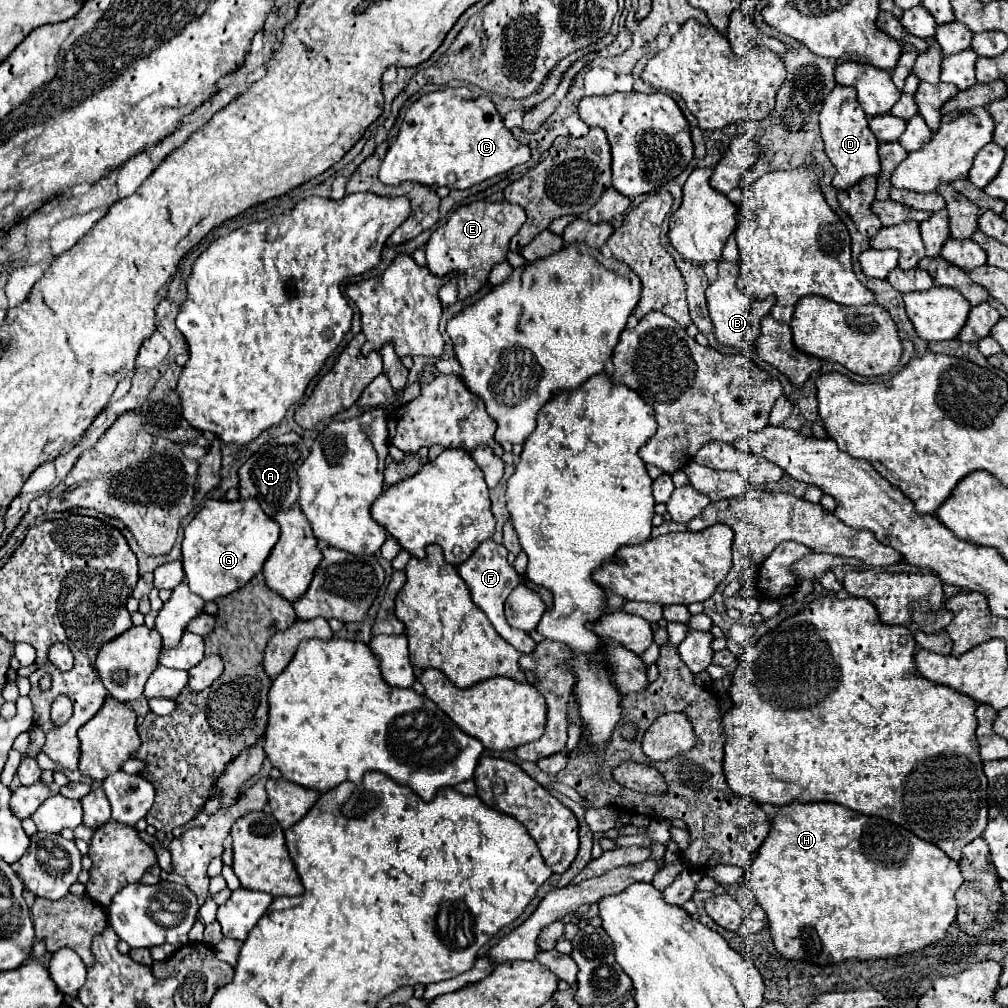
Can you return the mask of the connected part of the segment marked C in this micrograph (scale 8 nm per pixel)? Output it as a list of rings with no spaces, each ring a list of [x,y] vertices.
[[[445,88],[429,92],[415,100],[399,128],[397,140],[389,146],[379,180],[385,186],[399,186],[401,182],[417,182],[423,186],[447,186],[465,190],[491,176],[525,164],[531,152],[519,144],[503,126],[501,116],[489,96],[475,96],[469,88]]]

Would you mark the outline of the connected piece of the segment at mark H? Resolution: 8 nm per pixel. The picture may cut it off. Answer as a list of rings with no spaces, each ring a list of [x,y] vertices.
[[[791,802],[787,806],[781,806],[779,812],[775,814],[775,818],[771,820],[771,830],[769,830],[767,838],[763,840],[763,844],[759,846],[759,854],[757,854],[757,858],[753,860],[753,864],[746,872],[746,877],[751,894],[755,896],[757,904],[767,914],[771,938],[773,938],[773,944],[775,944],[777,952],[783,958],[807,960],[811,964],[837,964],[837,962],[851,960],[851,958],[869,960],[869,958],[899,956],[899,954],[915,952],[915,950],[923,948],[925,944],[937,942],[939,938],[945,936],[949,924],[956,919],[955,892],[963,884],[959,864],[955,860],[951,860],[935,844],[929,844],[929,842],[917,838],[915,834],[911,834],[903,826],[897,826],[897,824],[893,824],[889,820],[883,820],[883,818],[877,820],[877,818],[871,818],[871,816],[863,816],[859,812],[853,812],[853,810],[849,810],[849,808],[841,806],[841,804],[833,804],[833,802],[809,802],[809,804]]]

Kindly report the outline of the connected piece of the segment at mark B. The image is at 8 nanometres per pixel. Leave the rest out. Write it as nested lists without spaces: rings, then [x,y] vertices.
[[[719,260],[717,270],[719,270],[719,278],[705,292],[707,294],[707,310],[709,310],[709,316],[715,326],[715,336],[725,346],[743,348],[749,342],[753,342],[755,336],[759,336],[759,322],[763,316],[767,316],[771,312],[771,308],[775,304],[775,296],[769,296],[765,300],[751,300],[749,296],[745,296],[737,288],[737,276],[739,276],[737,262]]]

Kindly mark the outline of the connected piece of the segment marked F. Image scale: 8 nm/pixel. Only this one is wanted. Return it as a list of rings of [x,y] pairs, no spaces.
[[[485,540],[479,544],[479,548],[469,556],[469,560],[465,560],[461,566],[459,566],[459,574],[461,578],[465,580],[465,584],[469,586],[469,592],[471,592],[471,598],[473,602],[485,612],[485,616],[489,618],[489,622],[493,624],[493,628],[497,630],[497,634],[507,640],[509,644],[513,644],[521,654],[531,654],[535,650],[535,642],[533,638],[523,632],[523,630],[517,630],[517,628],[511,628],[505,620],[505,614],[503,614],[503,608],[505,608],[505,600],[509,598],[511,590],[515,586],[519,586],[523,582],[523,578],[515,572],[515,568],[509,564],[507,560],[507,550],[493,542],[493,540]]]

